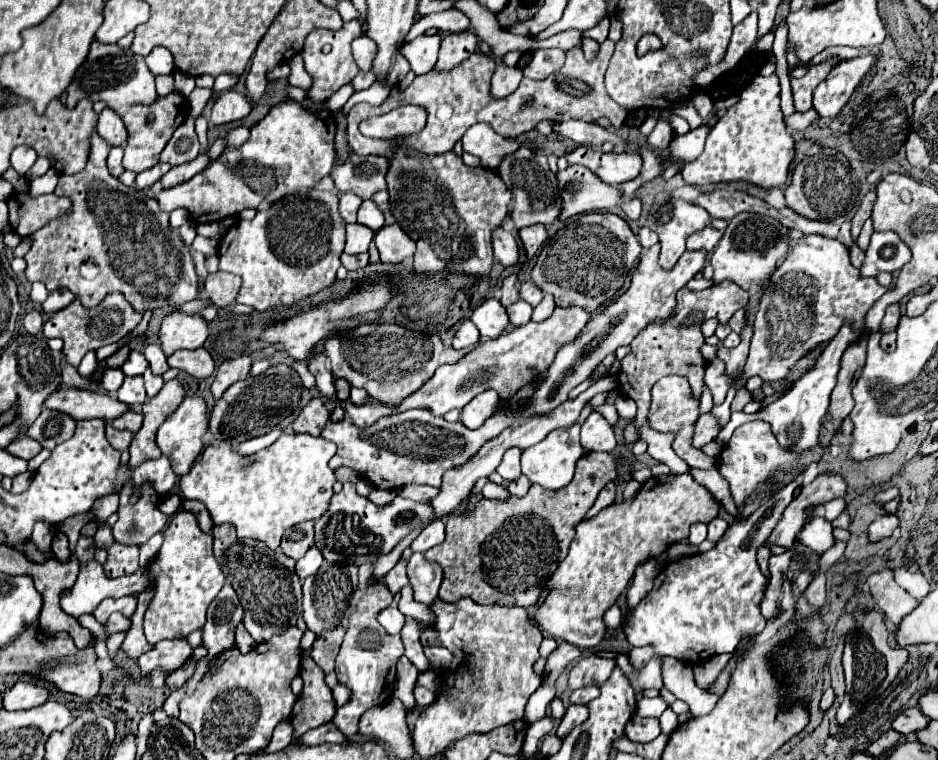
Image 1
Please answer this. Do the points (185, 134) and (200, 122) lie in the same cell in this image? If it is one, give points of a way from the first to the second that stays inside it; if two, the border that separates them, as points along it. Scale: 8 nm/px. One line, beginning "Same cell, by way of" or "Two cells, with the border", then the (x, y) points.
Two cells, with the border (194, 118), (194, 127), (200, 145), (202, 147), (202, 153)

